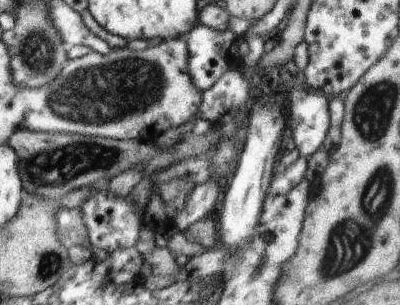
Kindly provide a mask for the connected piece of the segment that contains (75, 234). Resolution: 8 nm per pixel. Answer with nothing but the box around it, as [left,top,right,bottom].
[55,204,89,249]

